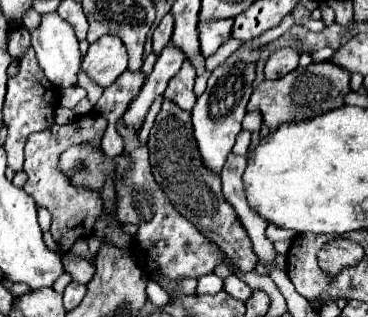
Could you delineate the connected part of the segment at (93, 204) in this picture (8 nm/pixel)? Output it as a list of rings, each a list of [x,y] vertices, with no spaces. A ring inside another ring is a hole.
[[[92,111],[92,113],[76,117],[68,125],[54,125],[42,133],[34,133],[26,141],[24,171],[28,173],[28,181],[24,183],[24,191],[34,197],[36,205],[46,207],[52,213],[52,229],[50,231],[52,231],[56,245],[60,247],[58,249],[60,255],[68,253],[76,239],[88,237],[94,233],[92,227],[102,215],[102,199],[96,191],[92,191],[88,187],[72,185],[70,179],[64,175],[64,171],[58,167],[58,159],[72,145],[88,145],[90,143],[92,147],[100,147],[100,139],[108,125],[106,121],[108,119],[104,119],[104,115]]]

